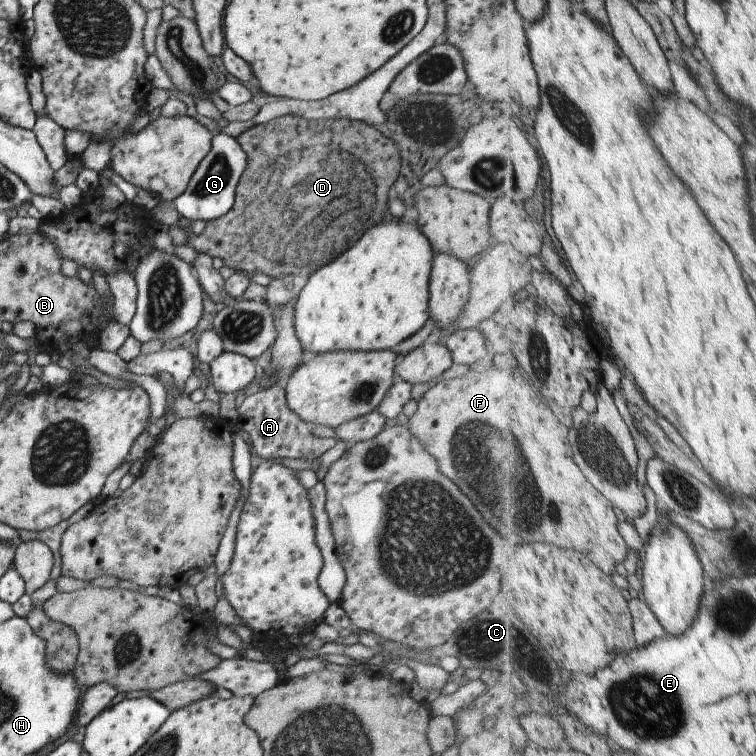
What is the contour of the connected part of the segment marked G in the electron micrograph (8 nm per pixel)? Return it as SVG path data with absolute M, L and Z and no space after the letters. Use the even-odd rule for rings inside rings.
M214 132L210 143L209 152L199 161L185 190L172 200L178 216L191 220L191 222L203 220L208 223L210 220L222 217L231 208L237 180L247 164L247 156L237 144L236 138Z

